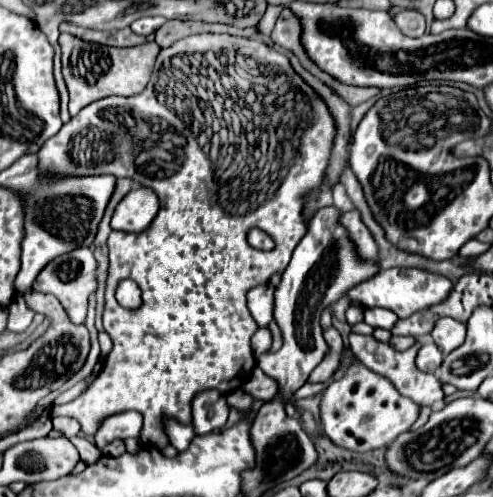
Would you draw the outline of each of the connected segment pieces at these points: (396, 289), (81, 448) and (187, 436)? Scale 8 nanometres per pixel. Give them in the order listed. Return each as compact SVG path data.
M394 267L379 271L375 277L355 285L347 293L353 301L361 303L363 307L387 307L399 317L411 317L411 313L417 313L421 309L427 309L443 301L451 289L453 289L453 283L441 273L431 273L418 268Z
M73 437L71 439L73 443L75 443L75 447L77 447L77 451L79 451L79 455L81 455L81 459L87 463L87 465L91 465L91 463L95 463L99 457L101 457L101 453L97 451L97 447L89 441L89 439L85 439L85 437Z
M167 421L167 425L163 427L167 429L167 439L173 447L177 447L179 451L185 451L191 443L191 439L195 437L195 429L193 425L179 425L179 421Z

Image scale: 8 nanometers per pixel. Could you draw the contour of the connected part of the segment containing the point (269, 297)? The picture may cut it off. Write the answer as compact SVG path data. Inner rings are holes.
M271 283L259 285L247 293L249 299L249 311L251 317L259 327L267 327L273 319L273 291L275 287Z

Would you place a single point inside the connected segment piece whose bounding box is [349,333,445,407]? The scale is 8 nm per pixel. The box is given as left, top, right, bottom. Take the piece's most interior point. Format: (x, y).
(399, 367)

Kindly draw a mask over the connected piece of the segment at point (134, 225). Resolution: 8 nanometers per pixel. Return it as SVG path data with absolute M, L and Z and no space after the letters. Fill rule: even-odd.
M137 187L119 201L115 213L111 217L111 229L139 233L149 227L159 211L159 199L153 189Z

